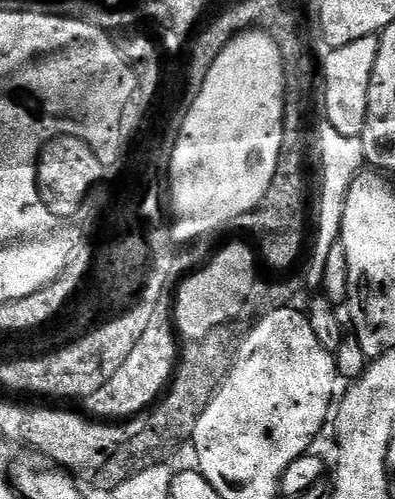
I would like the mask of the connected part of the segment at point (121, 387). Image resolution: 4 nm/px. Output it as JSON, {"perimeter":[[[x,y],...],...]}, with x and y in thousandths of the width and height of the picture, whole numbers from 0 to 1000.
{"perimeter":[[[400,625],[392,633],[382,633],[372,657],[362,663],[362,673],[352,673],[342,697],[332,697],[332,713],[322,713],[322,721],[311,721],[301,745],[291,745],[291,754],[281,754],[281,762],[271,762],[271,770],[253,774],[243,786],[230,786],[230,794],[213,798],[213,828],[235,842],[324,842],[339,838],[342,832],[380,820],[415,792],[446,743],[451,723],[453,675],[441,659],[435,627]]]}

